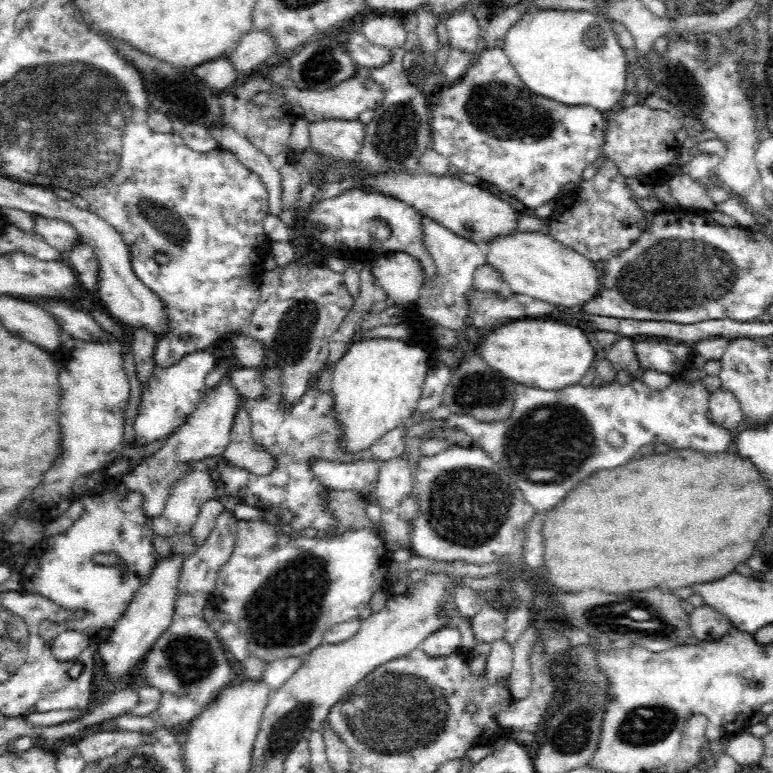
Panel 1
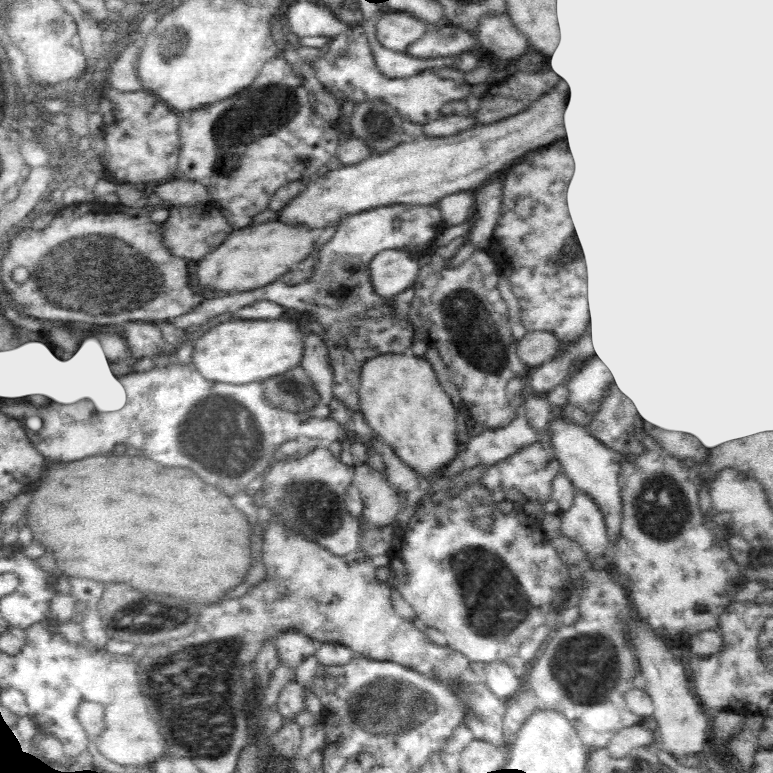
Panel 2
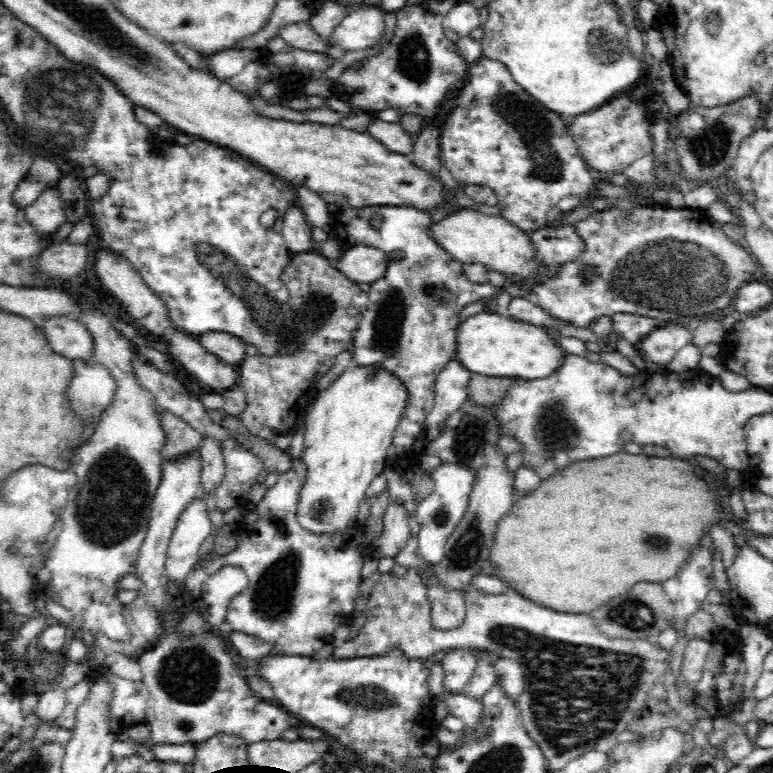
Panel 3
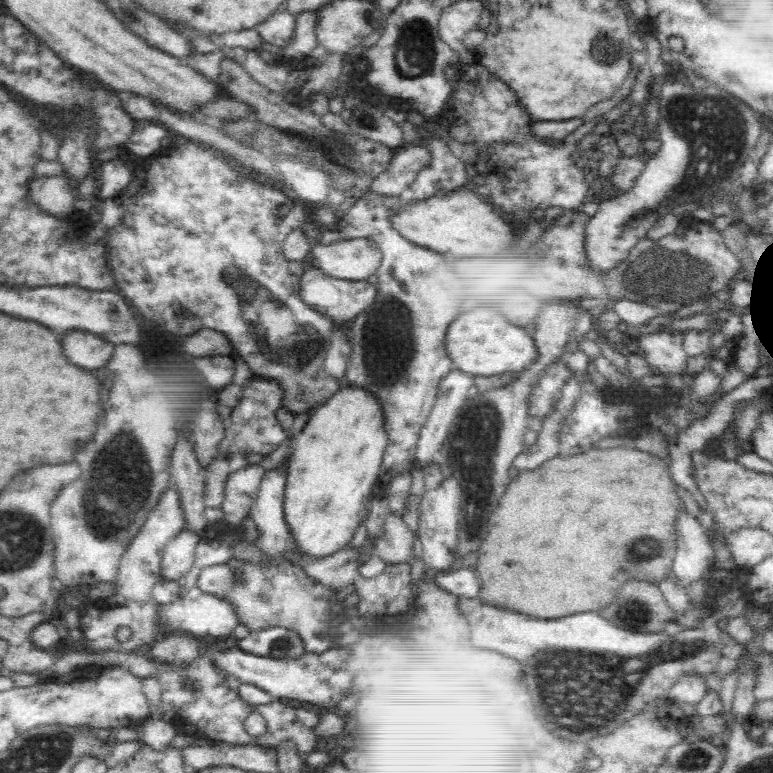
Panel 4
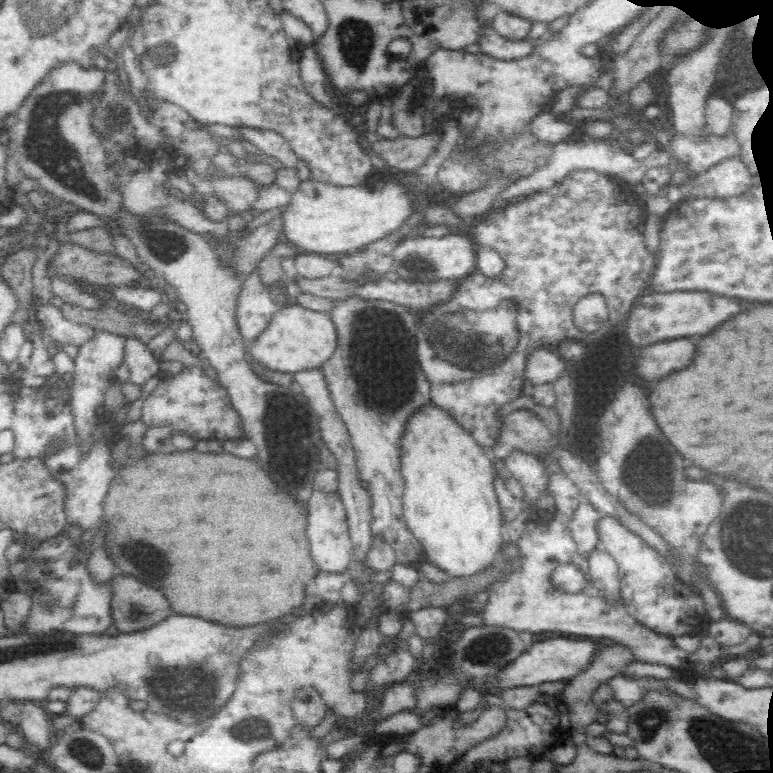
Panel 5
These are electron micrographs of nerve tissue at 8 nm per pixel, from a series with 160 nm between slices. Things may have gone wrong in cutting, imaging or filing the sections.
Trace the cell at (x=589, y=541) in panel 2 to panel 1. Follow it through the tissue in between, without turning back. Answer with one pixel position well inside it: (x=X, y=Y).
(x=181, y=508)

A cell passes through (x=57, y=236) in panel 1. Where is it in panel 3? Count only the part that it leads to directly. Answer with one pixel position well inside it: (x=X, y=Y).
(x=46, y=215)

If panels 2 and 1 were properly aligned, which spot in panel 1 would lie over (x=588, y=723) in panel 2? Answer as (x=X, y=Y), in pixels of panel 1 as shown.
(x=184, y=723)

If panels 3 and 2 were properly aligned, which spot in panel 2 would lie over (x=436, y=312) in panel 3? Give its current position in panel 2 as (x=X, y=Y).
(x=336, y=312)

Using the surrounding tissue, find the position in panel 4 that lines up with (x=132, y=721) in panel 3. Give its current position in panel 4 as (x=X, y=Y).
(x=132, y=721)

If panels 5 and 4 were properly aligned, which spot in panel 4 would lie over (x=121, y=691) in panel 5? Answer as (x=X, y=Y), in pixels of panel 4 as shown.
(x=651, y=691)

